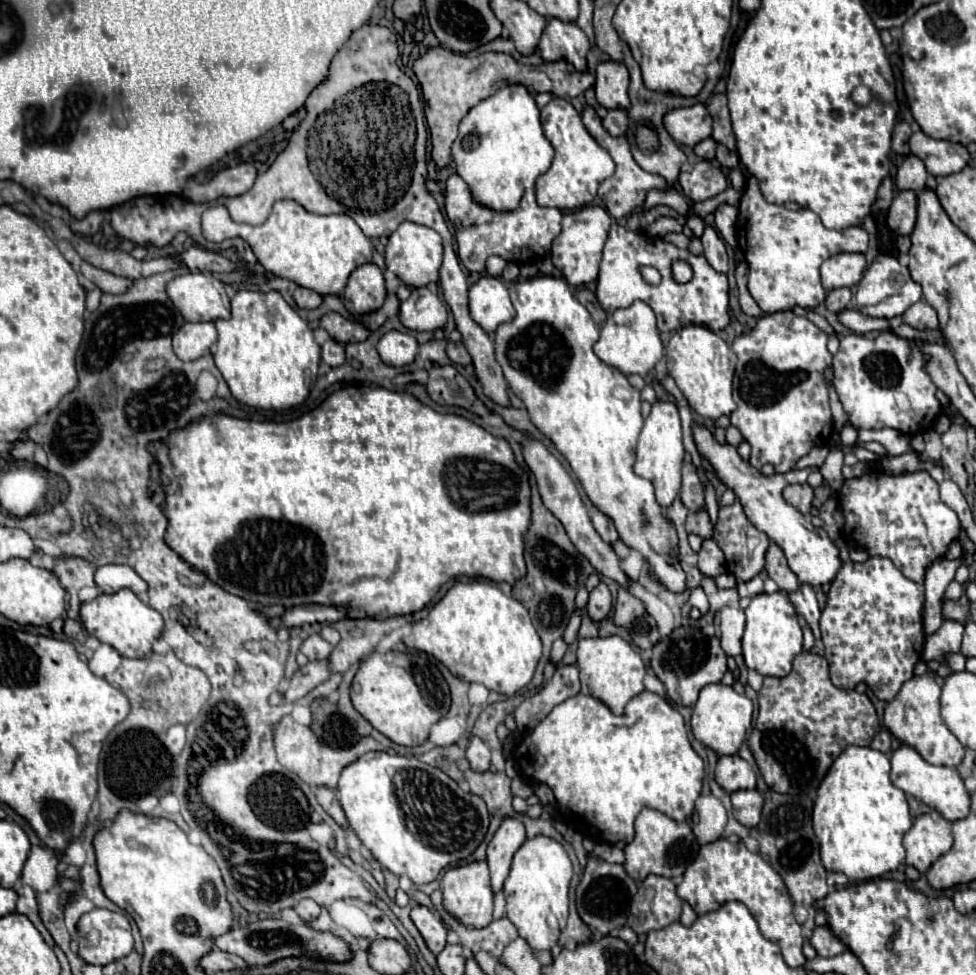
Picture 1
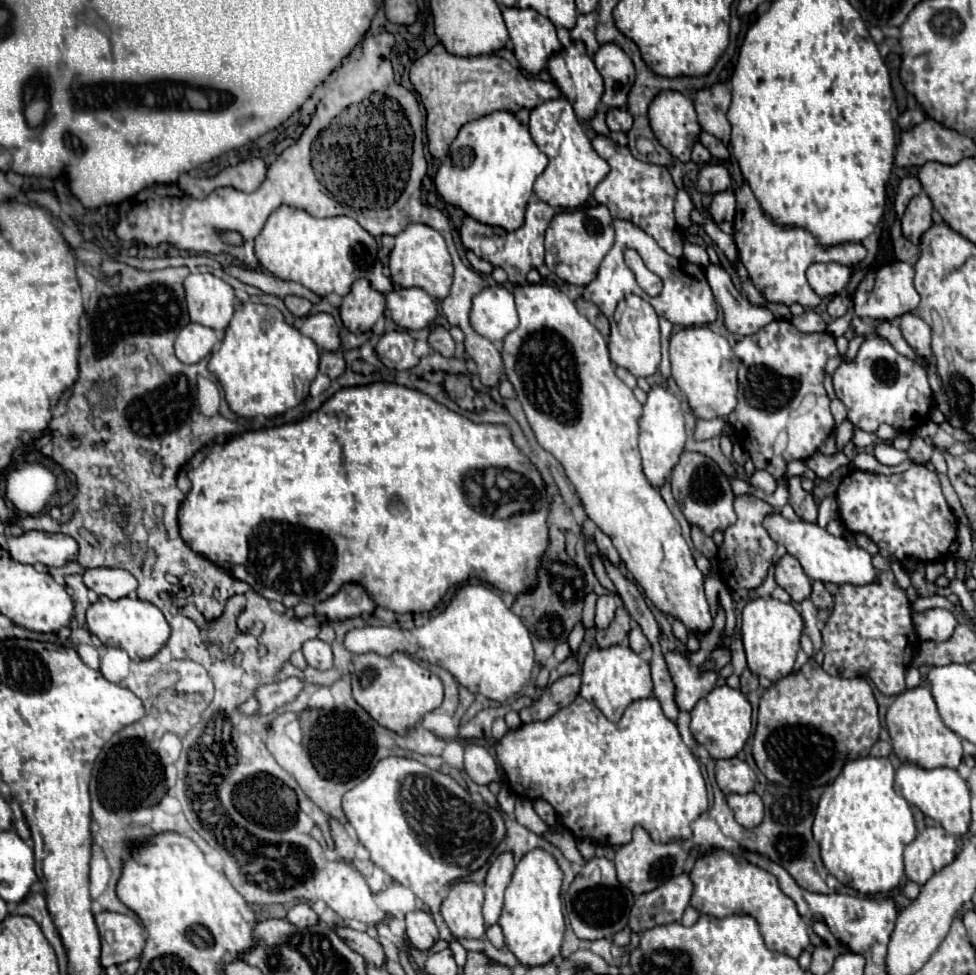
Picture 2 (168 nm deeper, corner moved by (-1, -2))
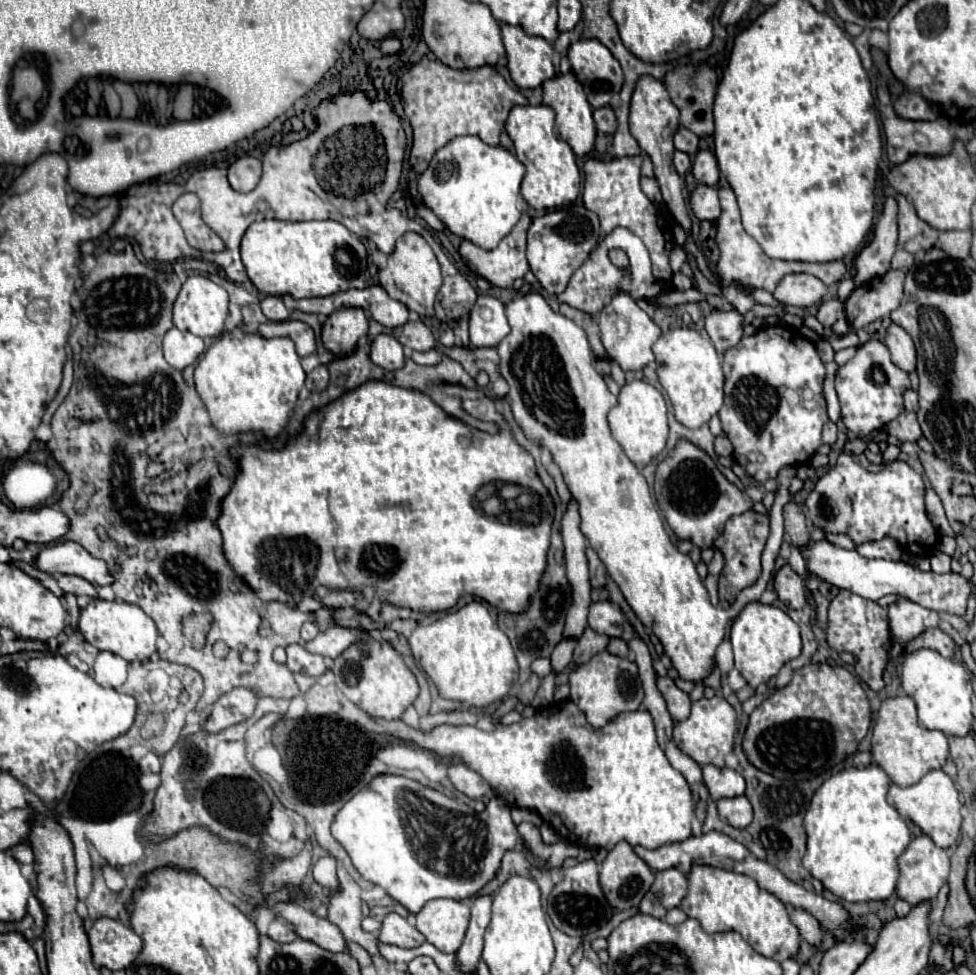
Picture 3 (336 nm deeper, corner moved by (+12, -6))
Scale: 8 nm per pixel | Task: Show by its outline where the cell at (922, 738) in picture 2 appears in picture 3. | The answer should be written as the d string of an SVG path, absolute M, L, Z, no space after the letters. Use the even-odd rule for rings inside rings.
M909 695L889 697L881 703L881 709L875 719L873 737L871 737L871 755L873 761L889 775L889 779L899 787L915 785L925 773L941 769L949 755L947 737L941 731L929 731L919 727L915 701Z

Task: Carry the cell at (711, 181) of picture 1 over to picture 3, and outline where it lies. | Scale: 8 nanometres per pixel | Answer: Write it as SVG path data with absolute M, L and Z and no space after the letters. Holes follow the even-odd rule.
M701 149L693 161L693 175L699 183L705 185L717 185L719 179L719 169L713 153L709 149Z

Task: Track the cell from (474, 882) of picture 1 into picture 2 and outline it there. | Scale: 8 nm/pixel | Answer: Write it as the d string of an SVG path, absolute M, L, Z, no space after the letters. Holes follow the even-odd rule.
M458 881L450 887L442 903L442 917L454 937L480 939L486 931L482 917L484 889L474 881Z

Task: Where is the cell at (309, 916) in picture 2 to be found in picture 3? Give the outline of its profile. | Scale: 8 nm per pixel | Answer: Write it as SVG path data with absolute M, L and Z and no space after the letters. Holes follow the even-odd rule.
M275 919L271 925L269 925L269 931L267 935L273 939L273 941L279 941L279 943L291 943L295 939L295 933L291 933L291 929L287 929L287 925L283 925L283 921Z

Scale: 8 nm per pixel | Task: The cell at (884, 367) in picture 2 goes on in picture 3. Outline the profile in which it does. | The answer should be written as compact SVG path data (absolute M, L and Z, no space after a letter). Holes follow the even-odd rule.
M871 339L857 347L855 357L843 367L839 367L835 377L835 389L847 429L859 437L867 437L883 423L895 419L903 411L903 391L909 387L911 383L907 373L893 365L891 355L887 353L887 347L881 341Z

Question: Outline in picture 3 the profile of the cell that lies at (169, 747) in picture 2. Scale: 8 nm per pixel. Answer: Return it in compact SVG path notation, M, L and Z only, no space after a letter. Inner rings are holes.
M149 751L145 757L141 757L141 761L139 761L139 769L145 771L145 773L159 773L159 769L161 769L161 761L159 761L159 757L157 757L155 753Z

